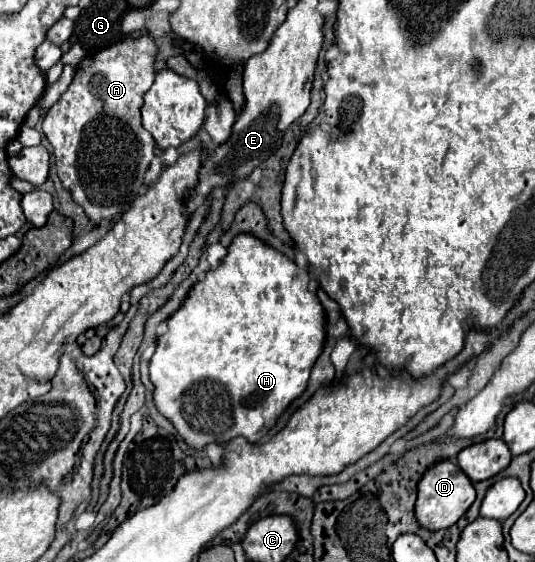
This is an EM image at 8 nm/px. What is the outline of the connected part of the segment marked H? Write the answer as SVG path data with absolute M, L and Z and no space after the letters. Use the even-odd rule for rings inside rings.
M237 234L231 242L231 246L227 248L227 256L223 258L223 262L217 268L211 268L205 274L205 280L197 282L191 292L187 294L183 306L167 320L167 332L157 340L157 350L149 362L149 372L151 372L151 382L155 384L155 404L157 410L169 418L177 432L185 438L185 442L193 448L203 448L209 442L217 442L217 444L225 444L229 440L233 440L235 436L243 436L249 442L259 442L269 428L275 424L277 416L295 400L299 398L305 388L307 388L307 380L311 374L311 368L315 364L315 360L319 358L319 354L323 352L323 344L325 344L325 310L323 304L319 302L317 294L309 292L309 272L301 270L293 260L289 260L283 252L275 250L273 246L265 246L263 240L259 242L259 238L251 238L253 234Z

